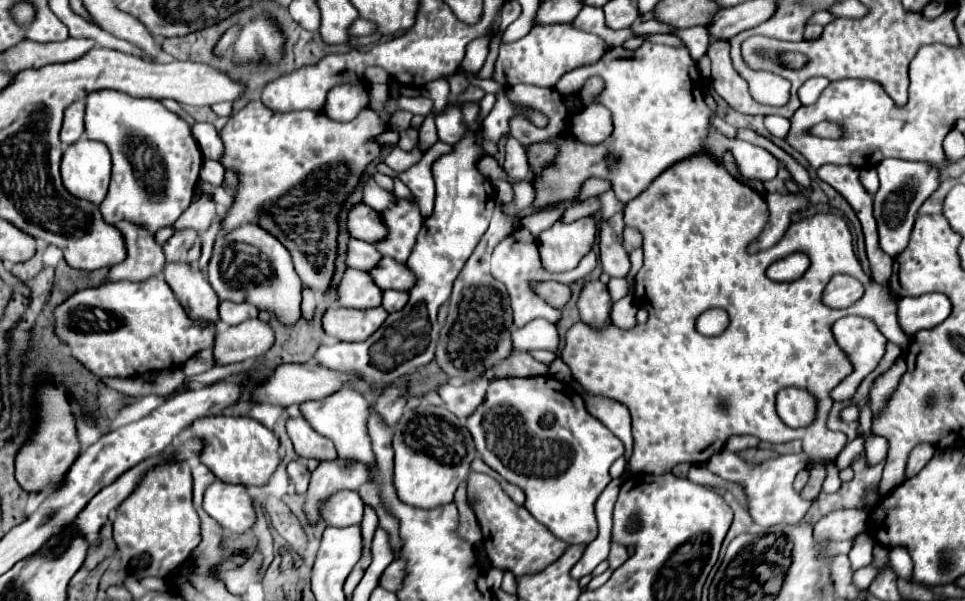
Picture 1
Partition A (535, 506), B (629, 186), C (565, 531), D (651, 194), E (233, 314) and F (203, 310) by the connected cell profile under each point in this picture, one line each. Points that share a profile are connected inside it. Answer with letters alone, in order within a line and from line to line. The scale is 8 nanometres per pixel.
A C
B
D
E
F

